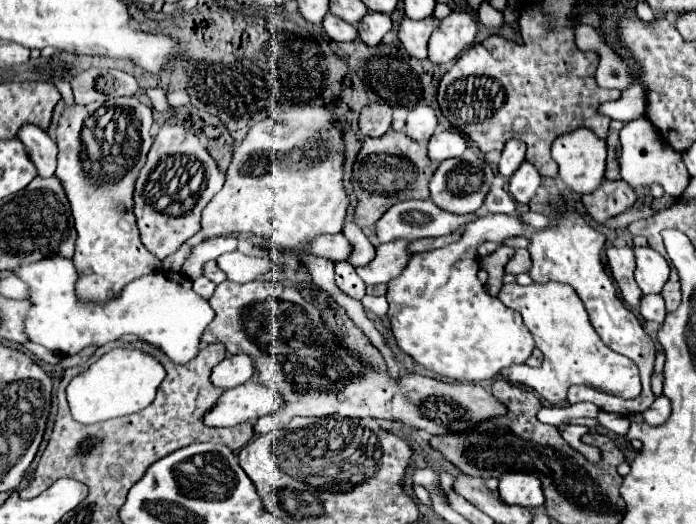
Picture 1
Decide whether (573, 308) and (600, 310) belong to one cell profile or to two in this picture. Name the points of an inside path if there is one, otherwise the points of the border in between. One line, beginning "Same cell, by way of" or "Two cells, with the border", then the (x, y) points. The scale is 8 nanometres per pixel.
Two cells, with the border (542, 284), (554, 281), (572, 286), (580, 300), (584, 303), (589, 321), (592, 323), (594, 330), (599, 334), (602, 342), (611, 349)

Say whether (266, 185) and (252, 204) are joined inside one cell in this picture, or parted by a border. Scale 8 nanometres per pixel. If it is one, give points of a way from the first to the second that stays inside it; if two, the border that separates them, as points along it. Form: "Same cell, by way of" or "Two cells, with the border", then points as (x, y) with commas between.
Same cell, by way of (255, 193)

